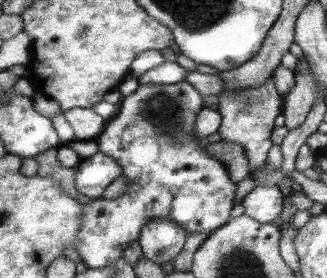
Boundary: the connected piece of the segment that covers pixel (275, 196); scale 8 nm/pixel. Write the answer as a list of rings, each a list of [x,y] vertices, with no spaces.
[[[274,185],[255,186],[245,197],[244,215],[256,222],[272,223],[283,212],[283,192]]]

